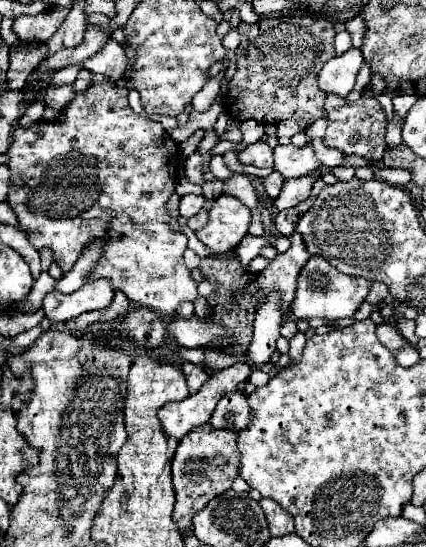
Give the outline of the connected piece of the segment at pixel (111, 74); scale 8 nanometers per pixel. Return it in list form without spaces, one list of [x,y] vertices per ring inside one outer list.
[[[108,39],[108,43],[104,45],[104,49],[98,51],[98,55],[92,55],[90,59],[86,59],[84,65],[80,65],[82,69],[88,69],[92,73],[102,73],[108,79],[116,81],[126,73],[126,55],[122,51],[122,45],[116,39]]]

